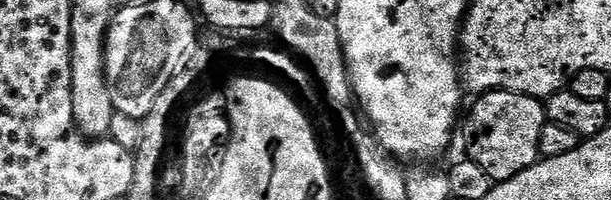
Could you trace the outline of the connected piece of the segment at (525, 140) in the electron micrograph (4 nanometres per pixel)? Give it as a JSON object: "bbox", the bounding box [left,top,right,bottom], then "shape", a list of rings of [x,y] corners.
{"bbox":[466,89,548,183],"shape":[[[504,89],[484,93],[476,101],[479,102],[472,107],[467,121],[466,156],[489,171],[496,183],[513,179],[533,167],[540,160],[541,131],[548,122],[544,102],[528,93],[510,93]]]}

